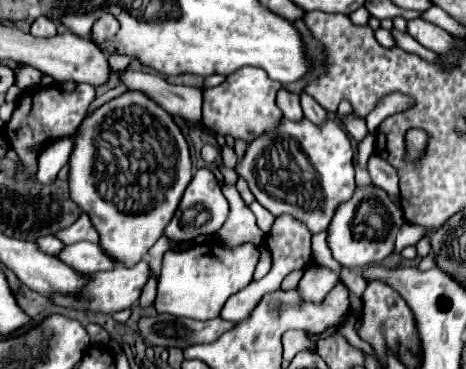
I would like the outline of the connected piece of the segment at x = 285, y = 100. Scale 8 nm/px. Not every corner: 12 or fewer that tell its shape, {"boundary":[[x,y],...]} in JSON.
{"boundary":[[280,88],[276,104],[284,118],[300,120],[298,94]]}

